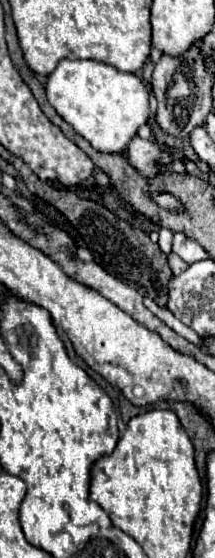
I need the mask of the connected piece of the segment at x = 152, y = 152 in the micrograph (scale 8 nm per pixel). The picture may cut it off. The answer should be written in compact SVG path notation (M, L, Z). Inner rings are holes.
M133 137L129 147L127 147L127 159L145 177L155 177L159 171L163 171L161 163L171 161L171 155L161 151L151 141L145 141L141 137Z

